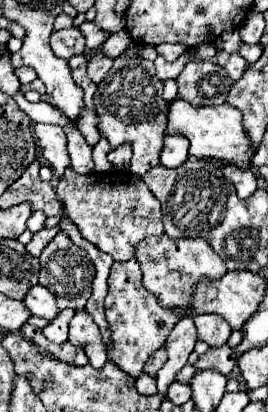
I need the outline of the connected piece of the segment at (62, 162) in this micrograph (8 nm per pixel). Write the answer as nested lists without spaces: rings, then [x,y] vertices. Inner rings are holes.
[[[35,124],[35,134],[39,138],[39,146],[43,150],[45,160],[55,170],[55,174],[63,178],[65,170],[71,168],[71,160],[67,154],[67,136],[63,128],[51,124]]]

